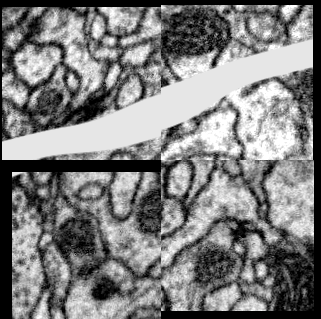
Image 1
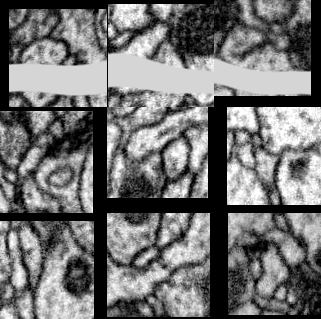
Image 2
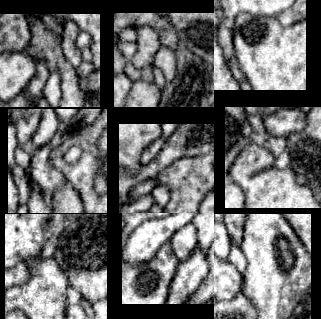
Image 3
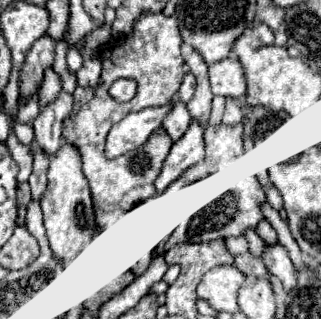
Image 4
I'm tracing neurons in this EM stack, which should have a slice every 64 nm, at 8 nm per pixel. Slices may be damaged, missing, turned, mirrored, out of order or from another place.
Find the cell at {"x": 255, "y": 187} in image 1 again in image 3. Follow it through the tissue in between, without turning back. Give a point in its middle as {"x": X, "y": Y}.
{"x": 225, "y": 34}

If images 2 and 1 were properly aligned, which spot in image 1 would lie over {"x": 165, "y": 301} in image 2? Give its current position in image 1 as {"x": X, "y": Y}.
{"x": 164, "y": 285}

